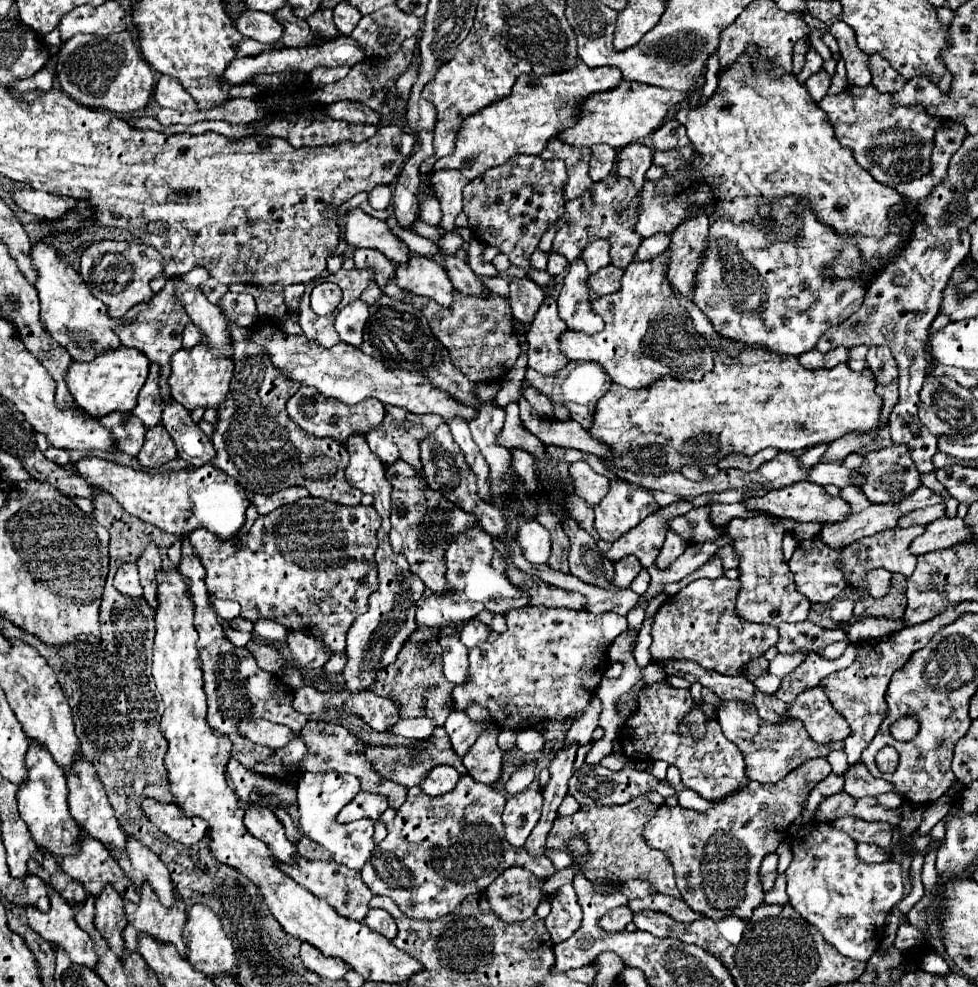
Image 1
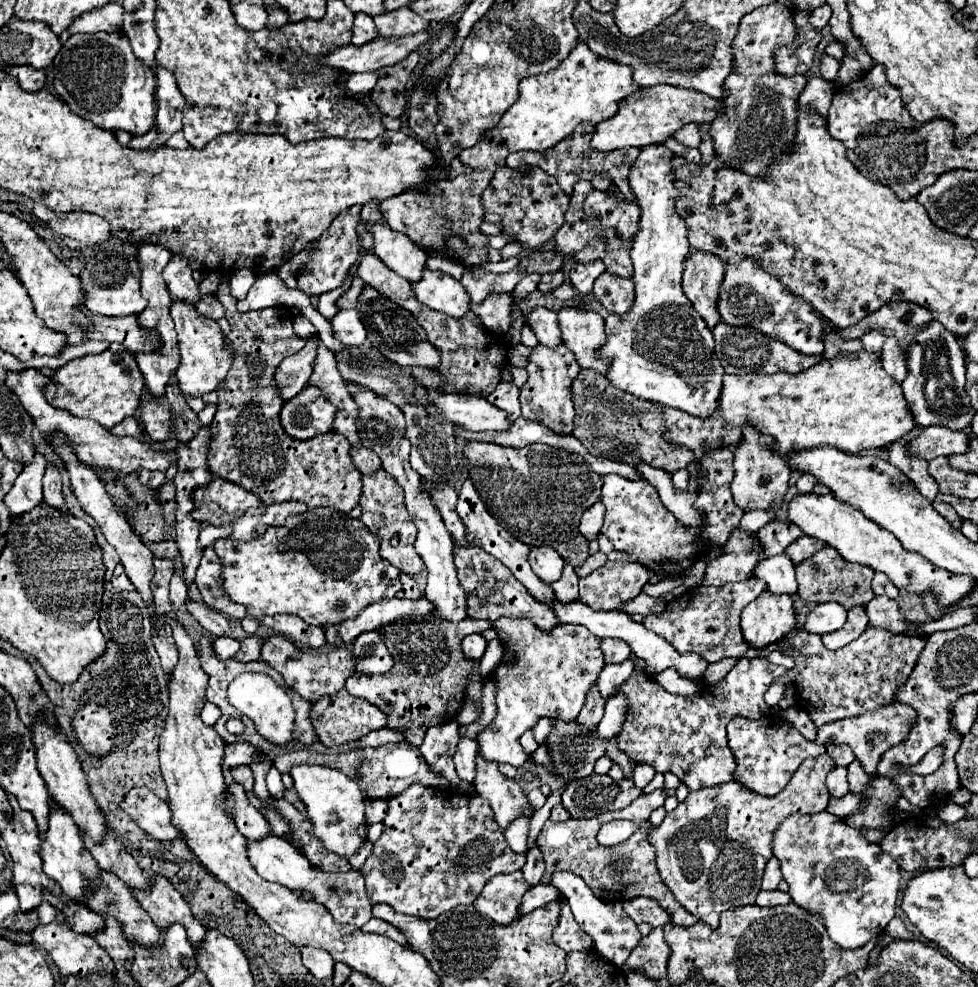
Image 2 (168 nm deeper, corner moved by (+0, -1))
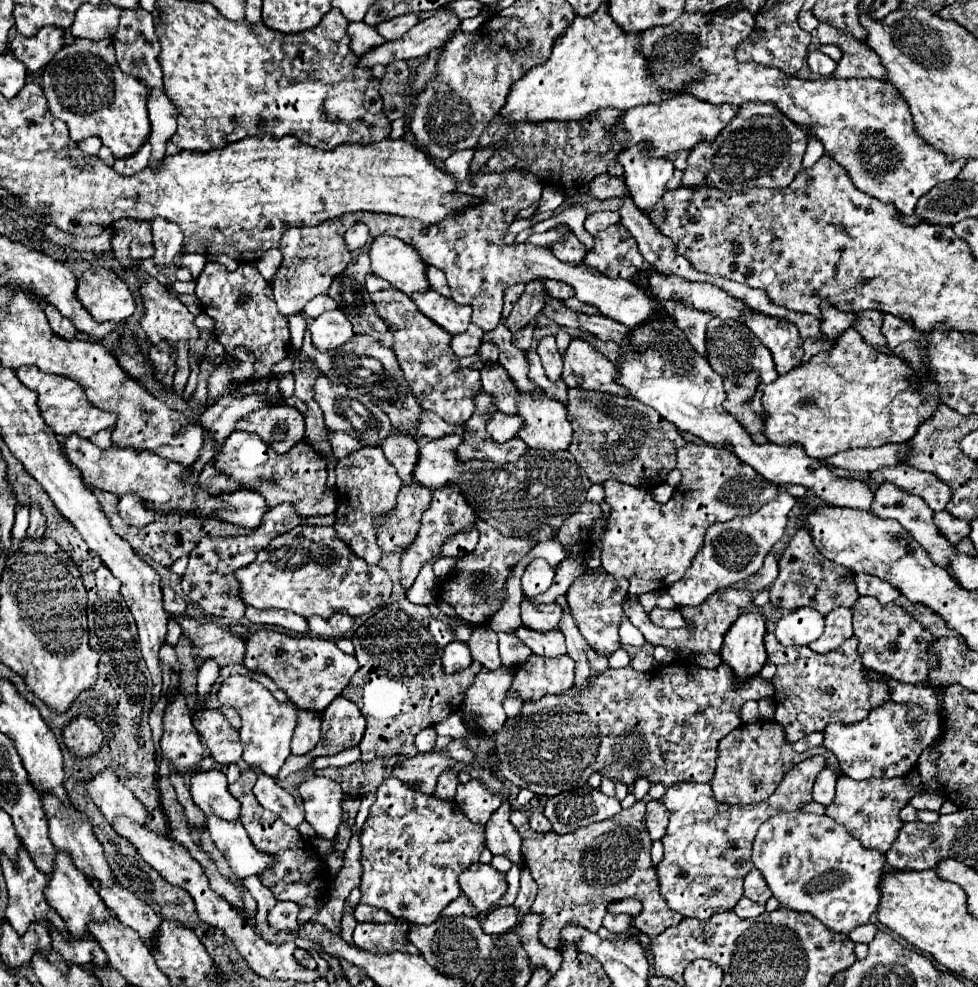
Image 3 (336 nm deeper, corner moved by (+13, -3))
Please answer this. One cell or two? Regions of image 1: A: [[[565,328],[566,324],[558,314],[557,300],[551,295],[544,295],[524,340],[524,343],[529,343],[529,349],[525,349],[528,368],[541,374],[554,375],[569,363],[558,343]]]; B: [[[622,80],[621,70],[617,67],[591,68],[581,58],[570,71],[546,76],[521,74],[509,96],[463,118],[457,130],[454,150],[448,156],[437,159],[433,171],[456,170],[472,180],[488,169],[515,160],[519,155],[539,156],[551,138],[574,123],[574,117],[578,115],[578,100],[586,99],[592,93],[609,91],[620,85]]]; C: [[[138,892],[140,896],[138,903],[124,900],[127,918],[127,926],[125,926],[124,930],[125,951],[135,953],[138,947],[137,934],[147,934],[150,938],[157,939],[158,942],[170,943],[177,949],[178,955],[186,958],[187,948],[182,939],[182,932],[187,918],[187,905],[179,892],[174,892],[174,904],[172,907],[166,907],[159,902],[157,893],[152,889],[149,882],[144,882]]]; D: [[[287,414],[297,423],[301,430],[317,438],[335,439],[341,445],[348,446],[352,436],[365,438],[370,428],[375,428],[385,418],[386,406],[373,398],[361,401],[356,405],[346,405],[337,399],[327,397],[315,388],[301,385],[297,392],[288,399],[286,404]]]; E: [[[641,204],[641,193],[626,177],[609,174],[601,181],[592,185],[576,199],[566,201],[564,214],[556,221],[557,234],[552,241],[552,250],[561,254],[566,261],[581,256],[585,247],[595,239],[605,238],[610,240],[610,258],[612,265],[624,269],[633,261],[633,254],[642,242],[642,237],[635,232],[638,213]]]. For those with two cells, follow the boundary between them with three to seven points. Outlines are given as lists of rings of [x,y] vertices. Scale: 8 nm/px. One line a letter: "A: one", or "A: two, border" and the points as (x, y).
A: one
B: one
C: one
D: one
E: one

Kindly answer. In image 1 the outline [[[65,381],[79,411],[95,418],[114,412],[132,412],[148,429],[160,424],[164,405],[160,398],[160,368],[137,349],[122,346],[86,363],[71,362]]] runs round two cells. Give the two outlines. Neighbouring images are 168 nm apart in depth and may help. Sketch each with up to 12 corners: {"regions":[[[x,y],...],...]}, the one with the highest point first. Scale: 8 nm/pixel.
{"regions":[[[122,346],[71,362],[79,411],[132,412],[149,368]],[[150,363],[148,377],[132,413],[148,429],[160,424],[160,368]]]}

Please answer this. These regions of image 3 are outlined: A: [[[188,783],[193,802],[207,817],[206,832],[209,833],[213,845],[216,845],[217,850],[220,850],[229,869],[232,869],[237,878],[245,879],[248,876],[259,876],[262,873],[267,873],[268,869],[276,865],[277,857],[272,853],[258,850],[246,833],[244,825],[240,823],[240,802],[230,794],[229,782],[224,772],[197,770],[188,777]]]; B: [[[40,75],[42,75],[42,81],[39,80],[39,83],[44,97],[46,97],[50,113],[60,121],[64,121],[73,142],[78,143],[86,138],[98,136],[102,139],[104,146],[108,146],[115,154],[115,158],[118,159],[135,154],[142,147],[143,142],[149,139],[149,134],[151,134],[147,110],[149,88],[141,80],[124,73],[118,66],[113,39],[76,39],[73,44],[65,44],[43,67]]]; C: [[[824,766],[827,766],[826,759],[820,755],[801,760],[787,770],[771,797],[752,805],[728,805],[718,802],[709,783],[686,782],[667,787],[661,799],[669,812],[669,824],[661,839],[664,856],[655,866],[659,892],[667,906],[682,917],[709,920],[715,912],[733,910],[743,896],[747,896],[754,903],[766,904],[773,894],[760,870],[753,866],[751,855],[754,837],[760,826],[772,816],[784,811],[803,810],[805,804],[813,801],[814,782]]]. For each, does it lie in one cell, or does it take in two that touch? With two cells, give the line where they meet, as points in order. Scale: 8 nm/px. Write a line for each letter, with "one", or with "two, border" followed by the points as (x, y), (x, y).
A: two, border (207, 817), (216, 815), (228, 821), (239, 821)
B: one
C: two, border (755, 867), (743, 880), (743, 895)

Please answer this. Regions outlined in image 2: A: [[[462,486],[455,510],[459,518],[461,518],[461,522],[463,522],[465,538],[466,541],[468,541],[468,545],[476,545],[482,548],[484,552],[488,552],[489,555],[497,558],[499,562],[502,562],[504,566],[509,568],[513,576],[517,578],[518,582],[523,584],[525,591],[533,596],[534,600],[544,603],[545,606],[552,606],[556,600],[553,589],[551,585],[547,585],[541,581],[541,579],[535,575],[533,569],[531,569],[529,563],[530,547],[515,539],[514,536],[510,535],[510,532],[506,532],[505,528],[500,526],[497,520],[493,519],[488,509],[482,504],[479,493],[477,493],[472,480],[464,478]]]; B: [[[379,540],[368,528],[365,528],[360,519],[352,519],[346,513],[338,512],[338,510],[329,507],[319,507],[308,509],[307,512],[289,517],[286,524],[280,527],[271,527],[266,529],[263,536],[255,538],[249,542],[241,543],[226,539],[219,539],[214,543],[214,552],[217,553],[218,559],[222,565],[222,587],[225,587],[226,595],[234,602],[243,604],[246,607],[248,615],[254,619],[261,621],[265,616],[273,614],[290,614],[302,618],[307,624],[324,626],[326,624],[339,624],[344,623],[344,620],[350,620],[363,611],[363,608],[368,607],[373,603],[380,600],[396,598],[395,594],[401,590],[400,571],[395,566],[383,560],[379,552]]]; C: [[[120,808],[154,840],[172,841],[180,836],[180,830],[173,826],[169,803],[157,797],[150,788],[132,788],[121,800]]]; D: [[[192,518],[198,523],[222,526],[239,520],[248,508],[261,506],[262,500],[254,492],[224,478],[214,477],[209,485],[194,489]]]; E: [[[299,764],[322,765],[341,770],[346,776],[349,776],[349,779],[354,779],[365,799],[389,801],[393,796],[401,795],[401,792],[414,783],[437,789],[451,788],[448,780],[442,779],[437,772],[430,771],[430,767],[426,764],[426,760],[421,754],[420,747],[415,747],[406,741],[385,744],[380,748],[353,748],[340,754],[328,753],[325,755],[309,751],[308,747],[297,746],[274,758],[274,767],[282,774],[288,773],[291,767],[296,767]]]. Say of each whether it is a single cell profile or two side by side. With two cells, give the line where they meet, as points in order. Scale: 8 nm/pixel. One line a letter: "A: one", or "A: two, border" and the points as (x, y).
A: one
B: one
C: one
D: one
E: one

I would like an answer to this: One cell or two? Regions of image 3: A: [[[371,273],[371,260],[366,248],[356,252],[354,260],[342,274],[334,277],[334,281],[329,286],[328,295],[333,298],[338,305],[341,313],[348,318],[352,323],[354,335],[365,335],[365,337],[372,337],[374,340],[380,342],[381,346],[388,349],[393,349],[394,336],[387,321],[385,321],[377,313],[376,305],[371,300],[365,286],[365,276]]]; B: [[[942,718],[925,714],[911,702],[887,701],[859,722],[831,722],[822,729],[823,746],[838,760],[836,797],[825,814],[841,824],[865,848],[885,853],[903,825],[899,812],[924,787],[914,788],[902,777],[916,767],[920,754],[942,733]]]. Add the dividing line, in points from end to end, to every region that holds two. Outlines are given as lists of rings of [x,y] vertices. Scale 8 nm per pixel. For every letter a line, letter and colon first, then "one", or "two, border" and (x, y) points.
A: one
B: two, border (840, 773), (842, 772), (856, 780), (863, 780), (867, 777), (901, 779)

